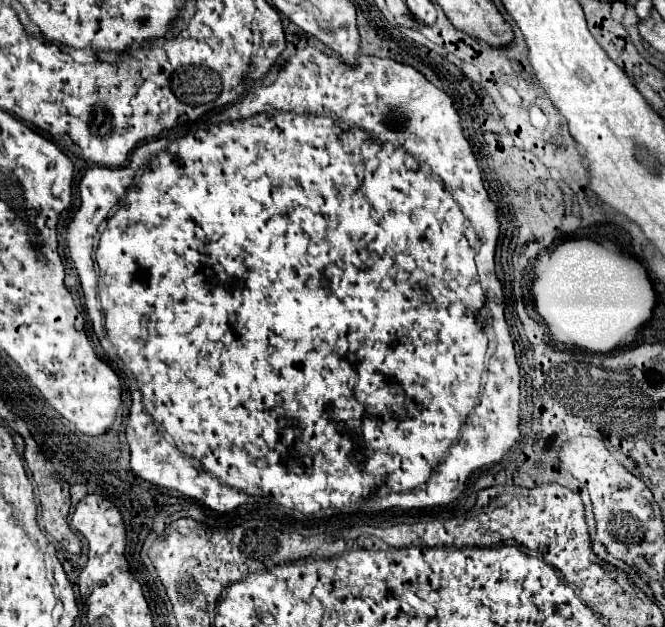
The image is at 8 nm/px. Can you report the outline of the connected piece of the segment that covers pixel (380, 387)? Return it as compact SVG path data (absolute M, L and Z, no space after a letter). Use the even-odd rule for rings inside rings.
M305 47L285 63L275 83L253 87L235 105L213 115L211 123L220 124L205 129L205 139L199 137L199 143L189 143L189 133L179 129L179 133L171 133L171 139L169 133L165 133L157 141L135 149L135 175L131 163L121 169L97 165L97 173L89 169L79 183L81 205L67 225L69 257L75 263L83 287L85 309L93 331L108 361L114 366L119 364L119 368L123 363L127 376L137 379L143 395L132 396L133 405L125 427L131 469L141 479L193 497L217 513L229 513L239 505L254 504L262 497L271 497L275 504L301 513L342 509L363 501L373 487L390 493L385 497L385 507L410 510L453 503L465 489L469 473L500 462L519 439L521 373L503 315L503 285L495 275L493 257L499 237L497 207L487 195L479 161L463 135L461 119L451 97L429 83L411 65L359 55L357 65L349 67L337 55ZM251 117L259 117L263 125L243 129L243 123ZM303 141L313 143L307 145ZM437 465L441 465L441 471L433 471Z

